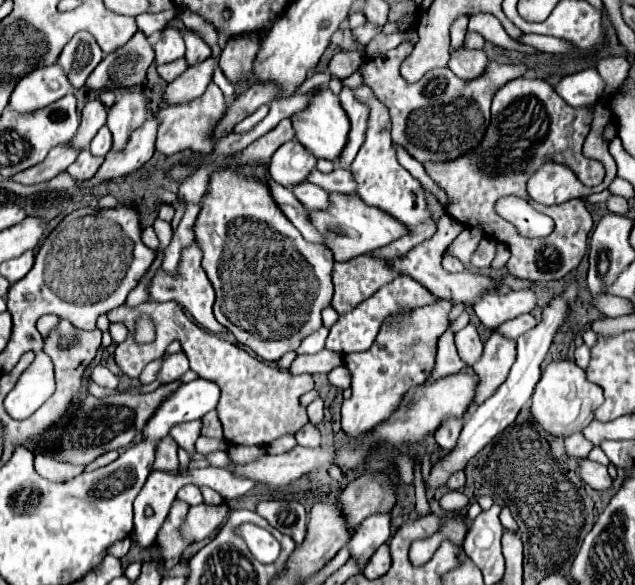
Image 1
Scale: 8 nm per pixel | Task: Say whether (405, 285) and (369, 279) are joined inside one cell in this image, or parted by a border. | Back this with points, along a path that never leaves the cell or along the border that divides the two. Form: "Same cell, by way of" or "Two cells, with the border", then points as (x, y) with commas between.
Two cells, with the border (339, 315), (353, 311), (361, 302), (375, 295), (377, 290), (390, 284), (402, 274)

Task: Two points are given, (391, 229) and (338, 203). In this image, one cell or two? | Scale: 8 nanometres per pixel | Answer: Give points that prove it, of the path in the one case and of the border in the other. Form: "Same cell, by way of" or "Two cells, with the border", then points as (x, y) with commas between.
Same cell, by way of (391, 226), (377, 229)

